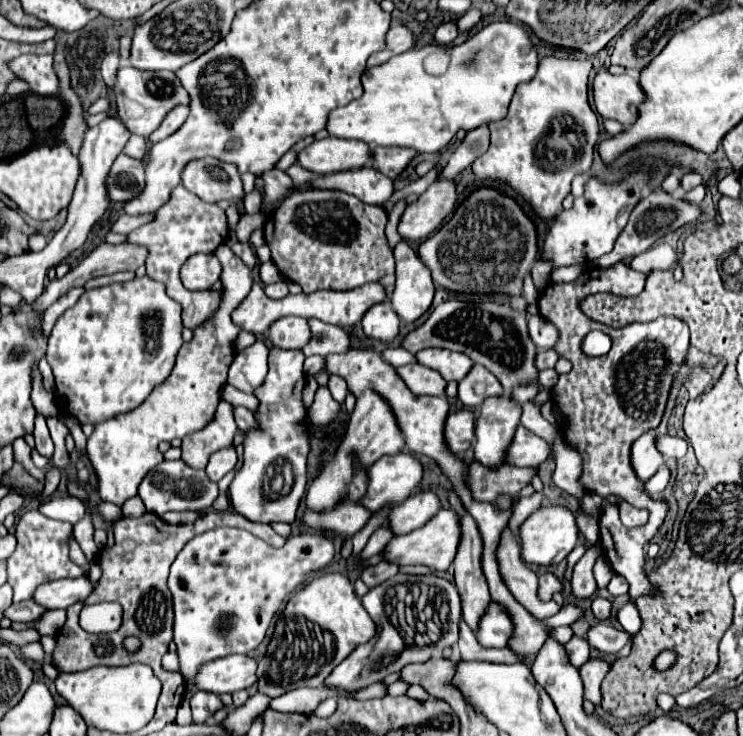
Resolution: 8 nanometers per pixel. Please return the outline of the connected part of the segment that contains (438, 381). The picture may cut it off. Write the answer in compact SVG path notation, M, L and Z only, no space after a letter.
M407 364L397 368L399 376L415 394L431 394L431 396L445 396L447 382L439 372L423 366L423 364Z

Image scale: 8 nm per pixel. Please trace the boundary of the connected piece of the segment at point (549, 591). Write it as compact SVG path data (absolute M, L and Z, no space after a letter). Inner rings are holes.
M545 572L539 576L539 598L551 600L555 592L563 592L563 582L551 572Z

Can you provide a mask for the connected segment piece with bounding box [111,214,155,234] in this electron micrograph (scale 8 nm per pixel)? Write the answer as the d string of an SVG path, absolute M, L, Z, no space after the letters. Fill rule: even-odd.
M121 214L119 220L111 226L111 232L127 234L127 232L133 232L135 228L151 222L151 220L155 220L155 214L151 214L151 216L127 216L127 214Z

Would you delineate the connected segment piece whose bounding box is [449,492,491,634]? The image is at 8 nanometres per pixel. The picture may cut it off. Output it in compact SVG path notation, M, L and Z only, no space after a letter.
M451 492L451 496L449 496L449 500L451 500L453 510L461 516L461 528L463 528L461 544L459 544L459 550L457 550L455 562L453 562L453 568L455 568L455 586L457 586L459 596L461 596L463 620L469 624L469 628L473 630L473 634L477 634L479 620L481 620L481 616L485 614L487 606L491 604L491 596L489 596L489 588L487 588L487 580L485 580L483 570L481 570L481 552L483 552L483 542L481 542L481 536L479 536L479 530L477 530L475 520L467 514L467 510L465 510L463 504L461 504L461 500L459 500L453 492Z

